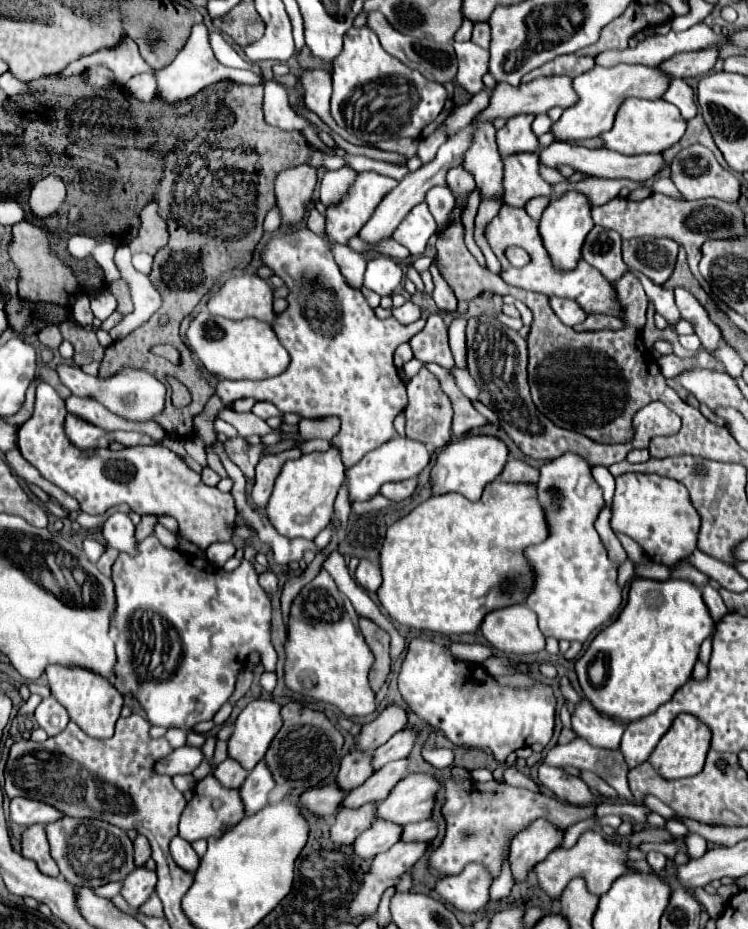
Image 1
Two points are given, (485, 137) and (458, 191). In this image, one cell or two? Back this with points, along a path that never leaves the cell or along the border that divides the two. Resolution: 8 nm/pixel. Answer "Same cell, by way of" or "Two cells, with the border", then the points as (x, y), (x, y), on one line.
Two cells, with the border (463, 164), (464, 168), (467, 169), (467, 171), (469, 171), (470, 174), (473, 174), (476, 183), (476, 188)

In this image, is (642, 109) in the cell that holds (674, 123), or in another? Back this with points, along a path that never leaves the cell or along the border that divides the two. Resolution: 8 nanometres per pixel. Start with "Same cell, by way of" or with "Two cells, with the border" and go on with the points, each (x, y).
Same cell, by way of (649, 127)

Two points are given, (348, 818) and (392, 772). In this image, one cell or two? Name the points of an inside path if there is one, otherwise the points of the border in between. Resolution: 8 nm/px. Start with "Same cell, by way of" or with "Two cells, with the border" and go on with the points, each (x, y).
Two cells, with the border (342, 808), (358, 809), (361, 808), (363, 805), (372, 803), (373, 801), (378, 802)

